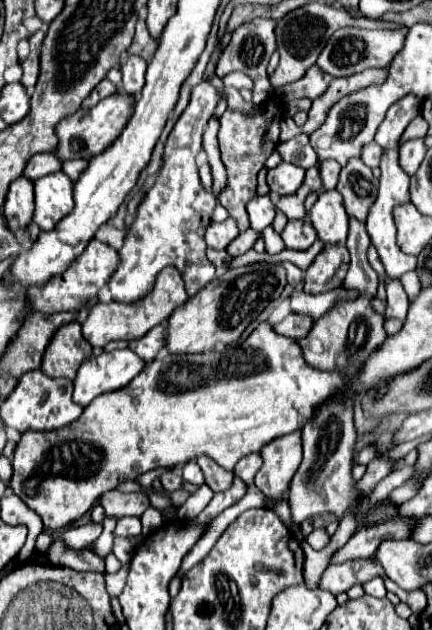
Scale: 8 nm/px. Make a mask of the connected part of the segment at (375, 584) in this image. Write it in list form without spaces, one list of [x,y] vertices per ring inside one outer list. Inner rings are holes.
[[[375,576],[375,578],[371,578],[369,582],[365,582],[363,588],[365,588],[367,594],[371,594],[371,596],[375,596],[375,598],[383,598],[383,596],[387,594],[387,590],[385,590],[385,582],[383,582],[381,576],[379,576],[379,578]]]

